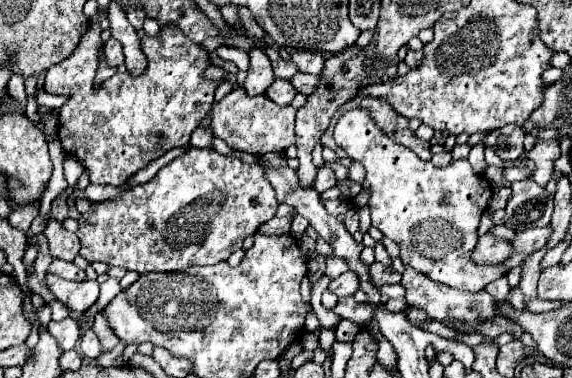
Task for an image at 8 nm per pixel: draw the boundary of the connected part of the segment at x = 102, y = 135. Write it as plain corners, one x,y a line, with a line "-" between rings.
92,22
74,54
48,70
44,90
67,97
58,128
64,150
90,170
92,184
122,186
152,160
190,142
190,134
212,108
218,82
202,78
210,66
210,54
170,26
162,28
160,38
142,38
142,50
148,58
148,68
142,76
114,74
94,90
92,80
98,70
98,54
104,46
100,34
100,24

